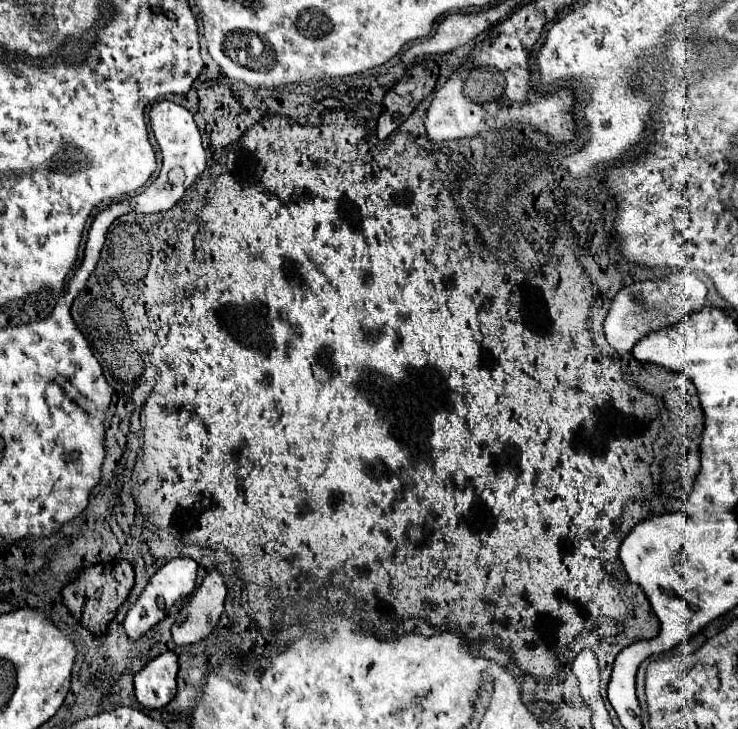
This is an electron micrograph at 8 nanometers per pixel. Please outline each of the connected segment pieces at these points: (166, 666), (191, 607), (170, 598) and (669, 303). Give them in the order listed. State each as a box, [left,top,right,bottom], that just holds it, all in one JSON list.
[[134,652,178,710],[172,572,226,646],[122,558,198,640],[604,272,706,346]]

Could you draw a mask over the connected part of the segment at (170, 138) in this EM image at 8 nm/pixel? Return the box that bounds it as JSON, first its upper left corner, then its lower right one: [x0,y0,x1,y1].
[130,100,206,214]

